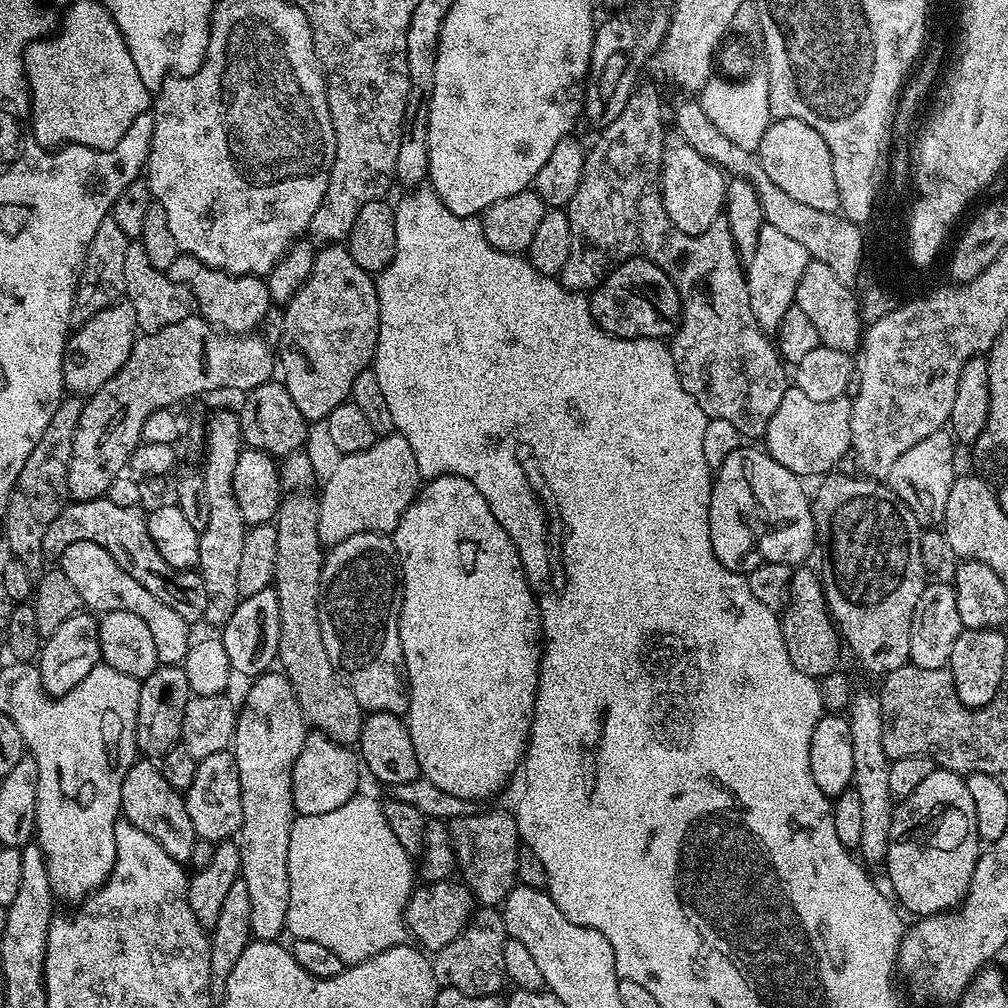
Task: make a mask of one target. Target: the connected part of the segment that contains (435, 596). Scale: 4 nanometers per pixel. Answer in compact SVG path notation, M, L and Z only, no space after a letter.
M436 476L421 487L412 505L402 514L394 533L396 542L396 559L400 561L402 577L402 595L400 597L400 637L404 651L404 665L408 671L408 710L406 723L410 730L410 738L414 742L414 754L418 754L418 766L421 777L446 794L454 794L454 798L483 802L487 796L500 792L508 784L512 775L517 775L522 761L528 751L528 735L532 729L534 702L540 677L540 654L542 651L542 629L540 626L540 607L536 604L536 596L522 566L522 558L506 530L494 518L486 498L478 494L478 486L474 482L466 482L466 478L457 476Z

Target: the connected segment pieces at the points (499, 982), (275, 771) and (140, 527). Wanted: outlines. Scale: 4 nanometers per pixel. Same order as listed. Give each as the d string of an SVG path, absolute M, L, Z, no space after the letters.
M484 906L469 920L464 932L458 934L448 946L435 953L432 960L432 969L436 975L436 983L440 988L453 988L462 994L471 996L496 996L500 987L505 987L504 975L505 960L502 959L502 950L509 940L508 931L504 925L504 917L495 907Z
M269 670L263 676L251 681L248 693L244 696L236 717L236 732L232 736L231 747L238 762L238 782L242 786L242 826L238 833L240 845L239 879L246 882L246 890L250 893L250 930L258 940L279 941L286 932L286 914L290 910L290 870L288 855L290 854L290 830L296 807L292 797L292 775L294 762L298 762L298 754L302 754L304 739L308 737L310 728L302 714L302 706L298 706L298 698L294 694L288 677L280 670Z
M106 498L98 500L77 500L65 505L61 513L50 523L42 538L42 550L44 559L48 562L59 561L62 550L74 542L98 542L130 574L130 578L136 579L154 598L166 602L170 610L182 614L189 626L199 625L206 614L206 586L202 586L202 578L199 571L181 570L170 566L162 554L158 554L158 546L150 542L148 533L148 518L143 507L114 506Z

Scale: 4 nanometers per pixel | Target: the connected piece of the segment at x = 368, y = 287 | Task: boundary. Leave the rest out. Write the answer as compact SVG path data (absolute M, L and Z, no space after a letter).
M343 243L329 244L317 251L310 278L286 305L284 314L285 325L278 343L278 368L284 371L284 389L308 421L327 421L330 410L351 397L354 378L366 371L376 353L380 325L376 280L373 273L362 270L362 266L354 262Z

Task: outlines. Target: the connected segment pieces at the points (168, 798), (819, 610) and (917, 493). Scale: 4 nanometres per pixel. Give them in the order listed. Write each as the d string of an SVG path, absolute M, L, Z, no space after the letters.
M148 758L137 759L130 766L126 778L122 782L122 794L120 795L120 811L123 819L128 820L138 830L143 830L170 854L170 858L181 862L192 859L194 842L197 840L194 822L190 822L190 814L184 805L184 796L166 778L162 778L159 763Z
M800 566L793 571L788 603L782 613L782 627L786 650L790 654L790 662L802 674L813 678L823 678L837 671L842 649L842 637L836 627L835 620L828 610L828 602L824 597L824 585L821 577L809 566Z
M941 430L922 438L922 442L910 446L906 454L901 454L898 462L886 477L886 483L910 510L914 510L914 518L925 529L935 529L943 525L946 514L946 498L950 498L950 486L956 481L958 469L956 469L957 441L951 431Z

